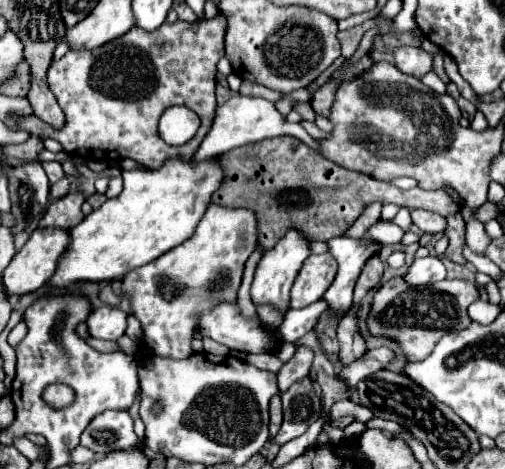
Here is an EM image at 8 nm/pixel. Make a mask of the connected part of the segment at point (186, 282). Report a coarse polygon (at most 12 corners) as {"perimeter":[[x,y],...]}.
{"perimeter":[[250,210],[128,272],[150,356],[188,358],[204,310],[234,302],[258,248]]}

